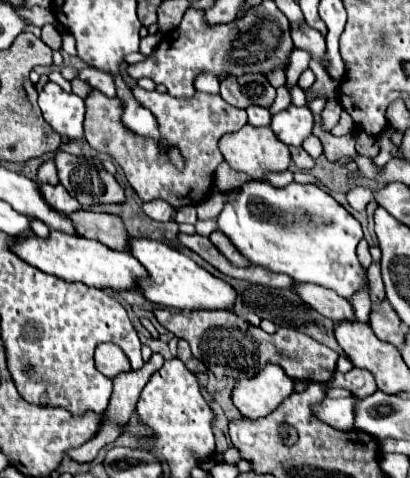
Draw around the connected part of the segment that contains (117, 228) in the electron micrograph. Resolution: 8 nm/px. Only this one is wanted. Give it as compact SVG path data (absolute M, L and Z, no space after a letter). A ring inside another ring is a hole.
M80 210L76 214L70 214L70 218L76 222L76 230L80 230L80 236L98 240L114 250L130 250L130 234L118 214Z

